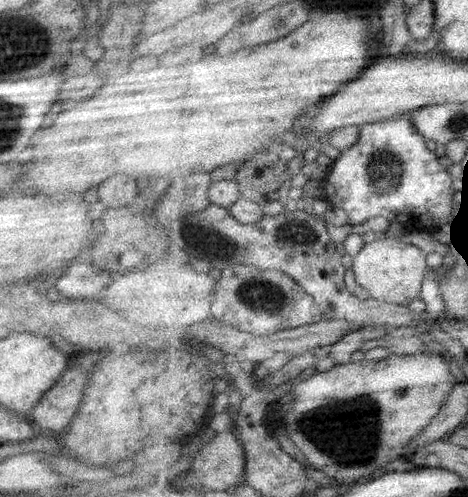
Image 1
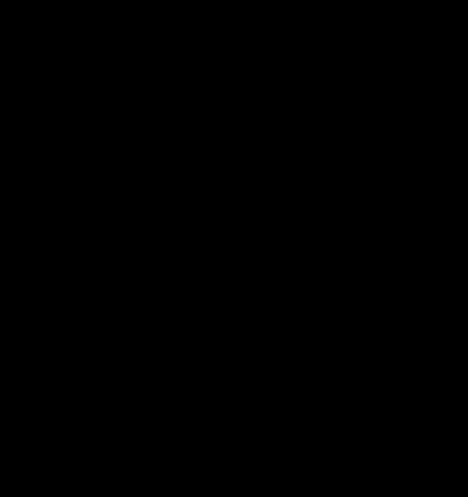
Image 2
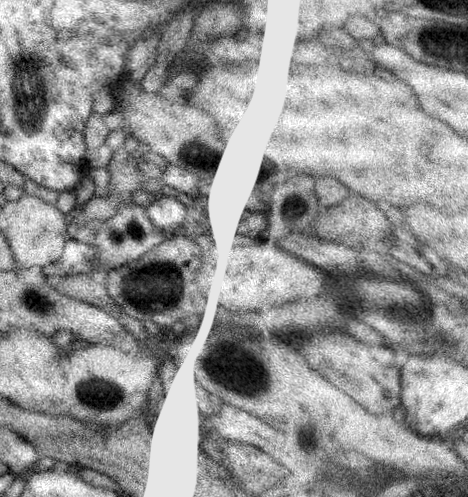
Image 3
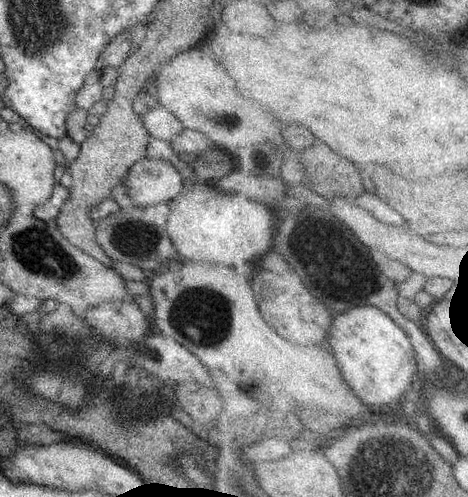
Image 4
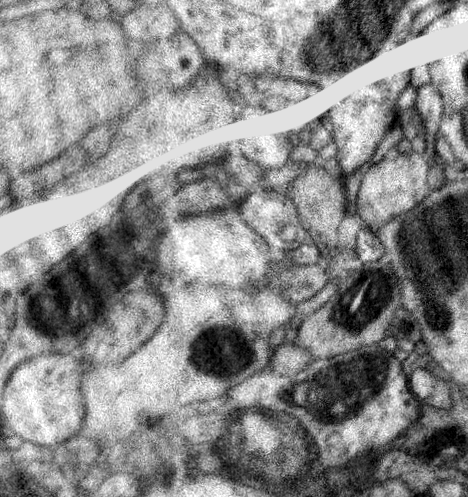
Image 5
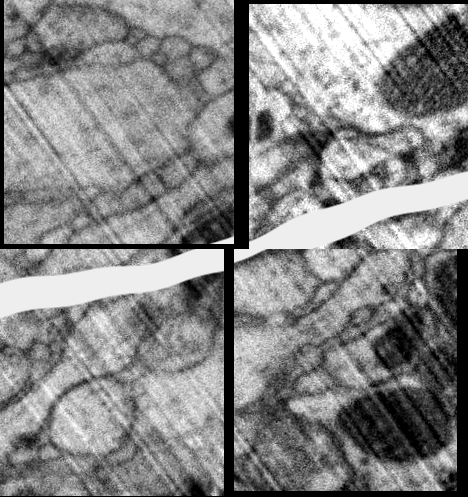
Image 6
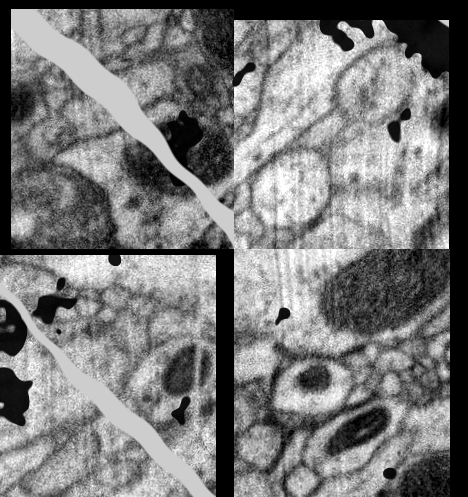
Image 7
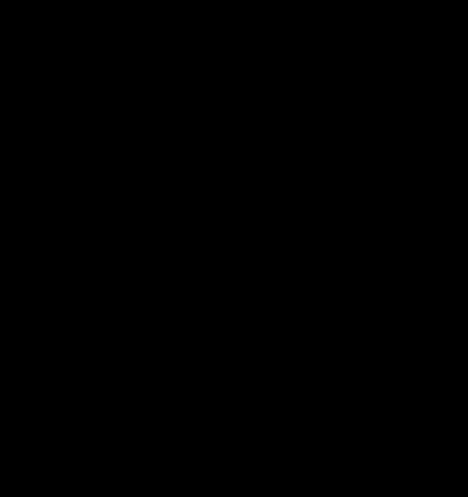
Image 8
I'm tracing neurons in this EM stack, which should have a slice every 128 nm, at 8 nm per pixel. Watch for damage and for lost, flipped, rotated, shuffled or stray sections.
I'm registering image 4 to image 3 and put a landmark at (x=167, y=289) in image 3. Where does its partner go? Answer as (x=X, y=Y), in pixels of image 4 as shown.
(x=152, y=243)

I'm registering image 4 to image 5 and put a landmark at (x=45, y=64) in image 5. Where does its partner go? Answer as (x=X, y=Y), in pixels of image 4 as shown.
(x=364, y=75)

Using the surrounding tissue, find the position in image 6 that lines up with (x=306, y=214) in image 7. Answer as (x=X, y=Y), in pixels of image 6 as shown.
(x=116, y=441)

